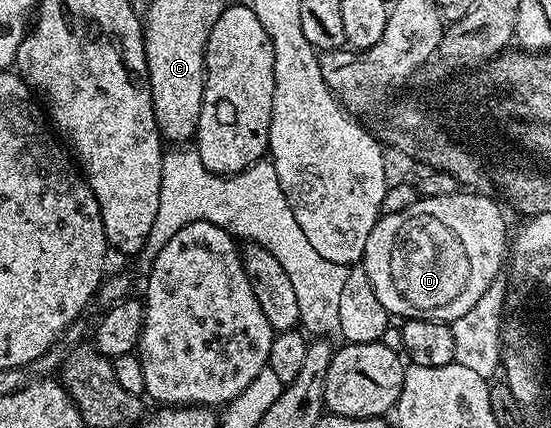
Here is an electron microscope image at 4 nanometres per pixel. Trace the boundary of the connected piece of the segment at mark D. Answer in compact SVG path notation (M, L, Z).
M473 191L435 197L419 196L418 201L412 203L412 207L404 207L404 211L381 214L365 244L360 265L366 270L372 291L376 291L376 299L384 303L387 313L398 319L451 323L479 302L480 295L503 272L508 257L508 233L506 237L503 206L498 206L492 198Z

